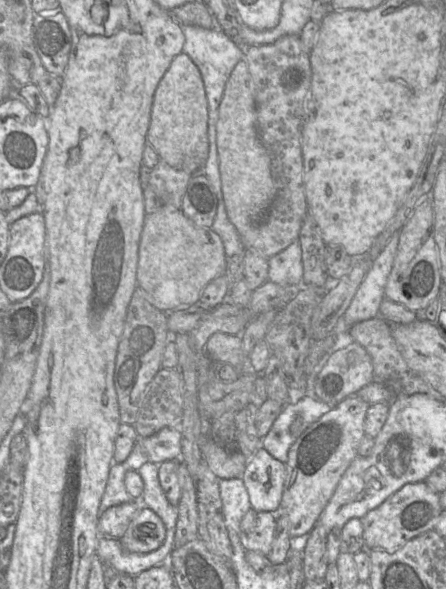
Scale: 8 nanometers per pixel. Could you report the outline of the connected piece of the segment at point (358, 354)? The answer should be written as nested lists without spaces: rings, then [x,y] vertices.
[[[356,341],[330,354],[317,374],[315,390],[320,400],[334,407],[374,379],[372,359]]]

